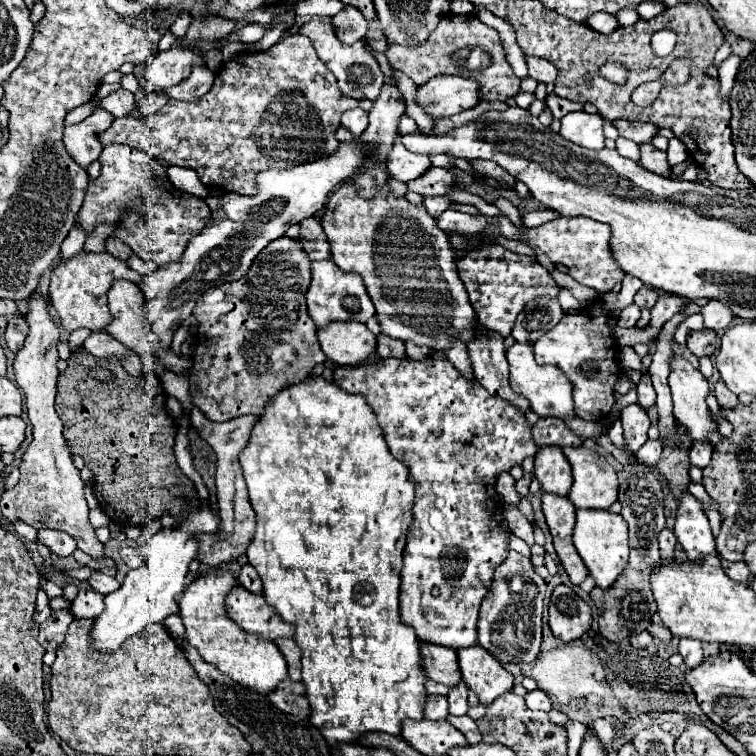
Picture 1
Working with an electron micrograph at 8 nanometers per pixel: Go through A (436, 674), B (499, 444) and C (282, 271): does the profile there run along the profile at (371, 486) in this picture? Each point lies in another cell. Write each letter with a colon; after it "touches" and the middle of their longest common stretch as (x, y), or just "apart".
A: touches (421, 662)
B: touches (412, 501)
C: touches (279, 391)

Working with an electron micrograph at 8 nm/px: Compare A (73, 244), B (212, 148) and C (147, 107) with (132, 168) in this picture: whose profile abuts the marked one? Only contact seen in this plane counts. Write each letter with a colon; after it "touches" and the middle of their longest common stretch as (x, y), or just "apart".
A: touches (81, 228)
B: touches (129, 145)
C: apart

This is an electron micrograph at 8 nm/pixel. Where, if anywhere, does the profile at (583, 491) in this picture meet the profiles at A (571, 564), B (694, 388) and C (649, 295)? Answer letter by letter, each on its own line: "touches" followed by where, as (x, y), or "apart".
A: touches (571, 502)
B: apart
C: apart

